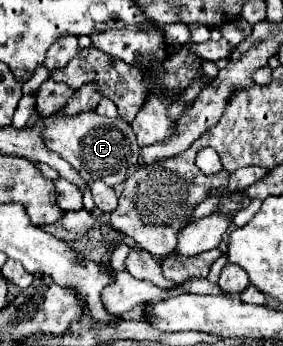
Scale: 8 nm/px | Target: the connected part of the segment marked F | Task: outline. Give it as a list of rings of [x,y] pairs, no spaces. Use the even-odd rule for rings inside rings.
[[[96,111],[78,113],[78,115],[50,115],[42,121],[42,139],[46,149],[58,153],[68,161],[86,183],[96,179],[104,181],[108,187],[120,185],[132,167],[138,163],[140,147],[130,123],[122,119],[100,117]]]

